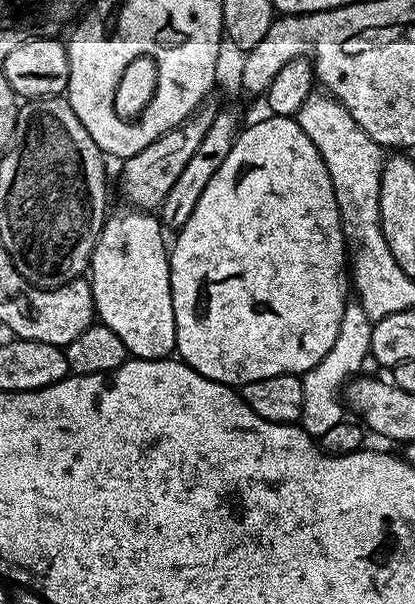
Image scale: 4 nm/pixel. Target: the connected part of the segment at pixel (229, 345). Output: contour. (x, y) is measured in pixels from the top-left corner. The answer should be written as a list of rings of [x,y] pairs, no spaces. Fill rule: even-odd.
[[[264,115],[261,121],[254,122],[249,129],[248,126],[241,128],[234,147],[230,147],[230,155],[226,155],[222,167],[214,171],[214,179],[206,183],[206,191],[198,195],[198,203],[194,203],[194,211],[190,211],[190,219],[186,219],[186,223],[175,234],[175,237],[176,242],[171,242],[170,245],[168,265],[172,269],[170,287],[176,324],[176,353],[179,360],[191,369],[198,371],[211,381],[242,387],[258,379],[270,379],[287,373],[306,374],[315,368],[316,364],[334,346],[342,324],[343,311],[350,301],[350,289],[346,284],[344,227],[340,224],[340,208],[336,202],[336,192],[334,183],[330,179],[330,171],[326,171],[326,163],[322,155],[318,155],[318,147],[310,143],[310,135],[302,131],[295,117]]]

